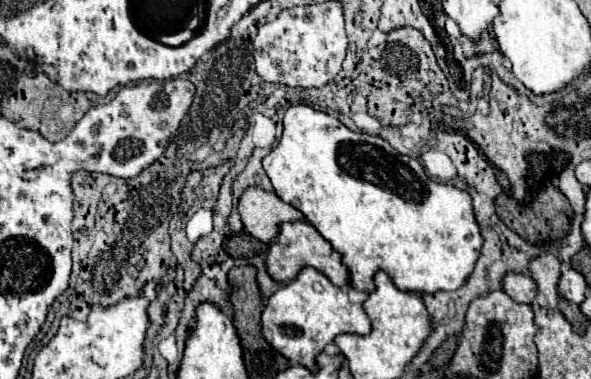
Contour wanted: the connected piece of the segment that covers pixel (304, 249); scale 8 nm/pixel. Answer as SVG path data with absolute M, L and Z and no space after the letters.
M304 220L280 224L280 232L276 240L266 250L266 270L270 278L276 282L286 282L286 280L290 282L296 278L296 272L300 272L300 268L304 266L312 266L318 272L322 272L334 286L348 288L348 270L340 262L340 254L332 250L332 246L316 232L316 228L312 228Z

